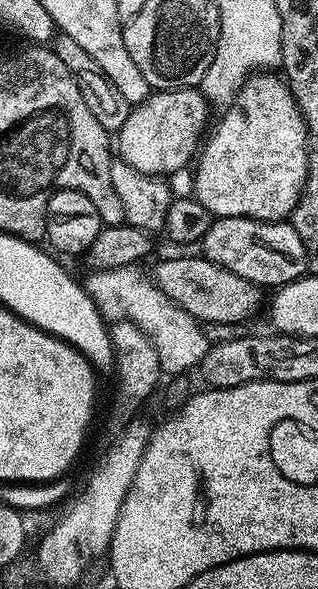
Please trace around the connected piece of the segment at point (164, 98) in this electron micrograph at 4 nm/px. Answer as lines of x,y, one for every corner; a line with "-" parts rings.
181,87
175,91
155,90
143,103
130,107
128,121
124,121
116,133
117,154
140,173
171,177
181,167
188,166
194,154
194,158
199,154
206,114
208,108
201,90
193,87

